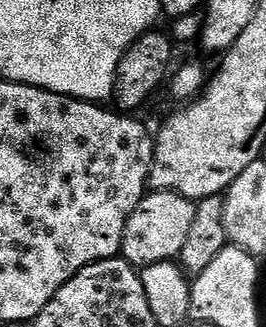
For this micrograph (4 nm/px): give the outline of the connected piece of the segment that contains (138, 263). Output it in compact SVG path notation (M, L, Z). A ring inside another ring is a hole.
M152 190L145 193L138 208L130 212L130 220L126 220L126 232L120 245L120 254L124 261L131 266L143 268L179 259L182 244L186 244L186 236L190 236L195 211L196 202L193 199L183 198L169 190Z

